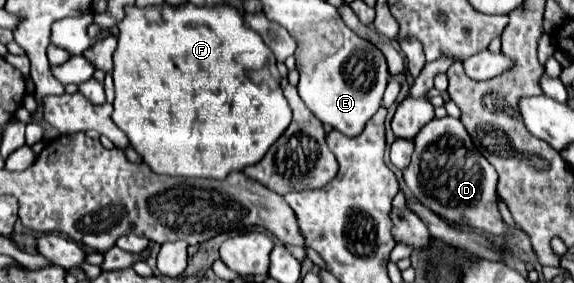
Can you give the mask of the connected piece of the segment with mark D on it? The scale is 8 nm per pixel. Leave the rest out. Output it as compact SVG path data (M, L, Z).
M451 116L435 118L421 128L413 142L415 152L411 164L403 170L403 178L423 206L457 226L477 228L477 232L489 232L491 236L507 232L495 202L497 172L477 152L461 120Z

